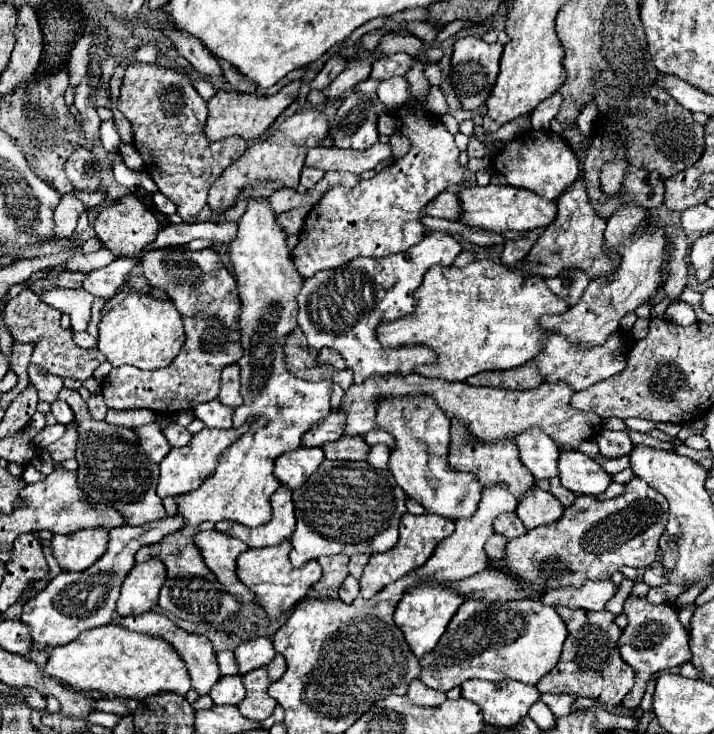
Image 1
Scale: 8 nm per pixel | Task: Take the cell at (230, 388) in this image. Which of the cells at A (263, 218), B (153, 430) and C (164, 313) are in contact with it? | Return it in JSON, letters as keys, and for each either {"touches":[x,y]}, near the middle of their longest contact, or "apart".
{"A":{"touches":[239,386]},"B":"apart","C":"apart"}

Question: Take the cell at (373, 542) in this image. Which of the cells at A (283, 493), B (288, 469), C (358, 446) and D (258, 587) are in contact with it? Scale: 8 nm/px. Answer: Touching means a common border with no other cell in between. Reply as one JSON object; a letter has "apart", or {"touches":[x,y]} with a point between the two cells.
{"A":{"touches":[294,515]},"B":{"touches":[309,475]},"C":{"touches":[345,460]},"D":{"touches":[289,559]}}

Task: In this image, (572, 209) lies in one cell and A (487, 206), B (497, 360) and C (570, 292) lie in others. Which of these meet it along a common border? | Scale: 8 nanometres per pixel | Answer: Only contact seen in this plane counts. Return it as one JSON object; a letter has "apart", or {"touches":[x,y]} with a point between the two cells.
{"A":{"touches":[554,218]},"B":{"touches":[529,275]},"C":{"touches":[567,270]}}

